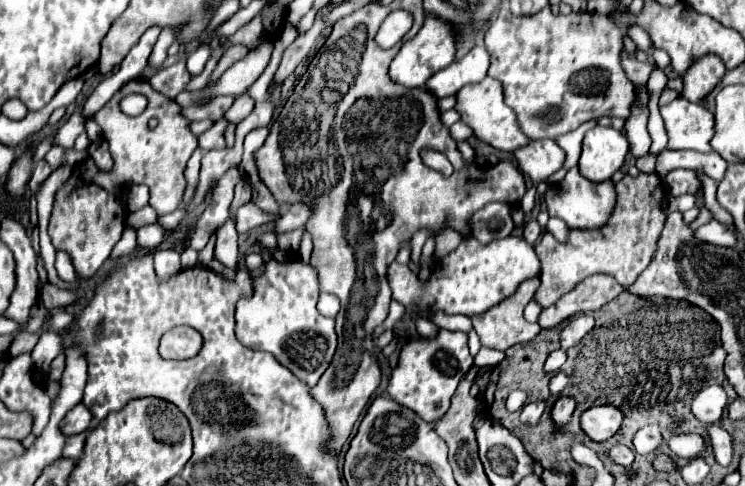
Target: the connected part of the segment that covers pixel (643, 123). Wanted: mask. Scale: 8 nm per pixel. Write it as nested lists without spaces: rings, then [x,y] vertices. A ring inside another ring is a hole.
[[[642,84],[642,86],[634,88],[634,94],[636,94],[636,100],[632,104],[630,116],[626,118],[624,132],[626,132],[628,144],[630,144],[630,154],[634,158],[642,158],[642,156],[648,154],[650,144],[652,144],[648,128],[646,128],[648,126],[648,118],[650,118],[650,110],[648,110],[650,90],[646,88],[646,84]]]

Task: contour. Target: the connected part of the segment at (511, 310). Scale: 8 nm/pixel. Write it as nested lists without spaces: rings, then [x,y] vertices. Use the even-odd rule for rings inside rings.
[[[532,276],[532,278],[524,280],[524,282],[520,282],[520,286],[516,288],[516,292],[514,292],[512,296],[504,298],[502,302],[498,302],[498,304],[492,306],[492,308],[488,308],[488,312],[472,316],[472,326],[474,326],[474,330],[478,332],[480,344],[482,344],[484,348],[508,350],[508,348],[514,346],[514,344],[532,340],[532,338],[540,332],[540,326],[538,326],[538,324],[530,324],[530,322],[524,320],[524,308],[526,308],[526,304],[532,300],[532,294],[536,292],[538,286],[540,286],[540,276]]]

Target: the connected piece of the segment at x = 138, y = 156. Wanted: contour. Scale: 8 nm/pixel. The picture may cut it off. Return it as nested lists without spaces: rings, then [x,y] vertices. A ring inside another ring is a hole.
[[[132,80],[122,88],[94,116],[96,124],[102,128],[102,136],[110,144],[110,154],[114,158],[114,170],[102,172],[92,170],[92,160],[78,164],[72,178],[56,192],[54,210],[50,218],[50,238],[56,250],[66,252],[72,258],[78,278],[88,280],[96,274],[96,270],[108,260],[114,244],[120,240],[124,231],[124,192],[130,184],[144,182],[150,188],[150,204],[156,212],[170,214],[178,208],[184,194],[184,168],[188,158],[198,146],[196,136],[188,130],[188,120],[180,116],[180,106],[174,100],[152,90],[152,86],[144,80]],[[140,93],[148,98],[146,110],[132,118],[120,110],[120,101],[127,95]],[[158,118],[160,124],[150,130],[148,120]],[[120,144],[120,156],[118,156]]]

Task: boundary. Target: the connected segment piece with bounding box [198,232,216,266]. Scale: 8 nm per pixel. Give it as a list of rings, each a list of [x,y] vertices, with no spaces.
[[[216,232],[210,234],[210,240],[208,240],[206,248],[198,254],[198,262],[200,262],[200,264],[206,266],[206,264],[212,260],[212,256],[214,256],[214,246],[216,246]]]

